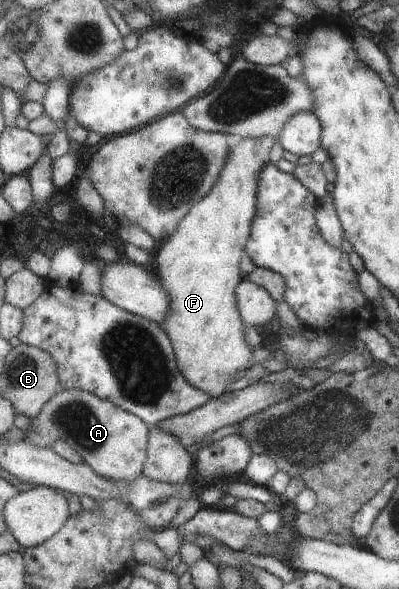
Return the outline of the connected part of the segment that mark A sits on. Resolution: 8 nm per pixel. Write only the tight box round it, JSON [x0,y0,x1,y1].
[23,389,149,483]

